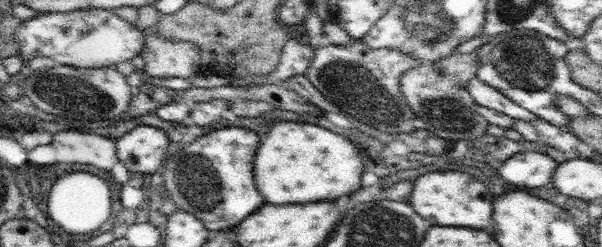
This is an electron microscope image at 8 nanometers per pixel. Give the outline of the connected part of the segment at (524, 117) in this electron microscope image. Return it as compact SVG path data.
M477 78L469 81L466 88L477 104L503 113L506 116L511 117L514 121L517 119L521 121L535 121L539 119L539 117L535 116L528 109L511 101L506 95L503 95L494 87L483 83L483 81L480 81Z

